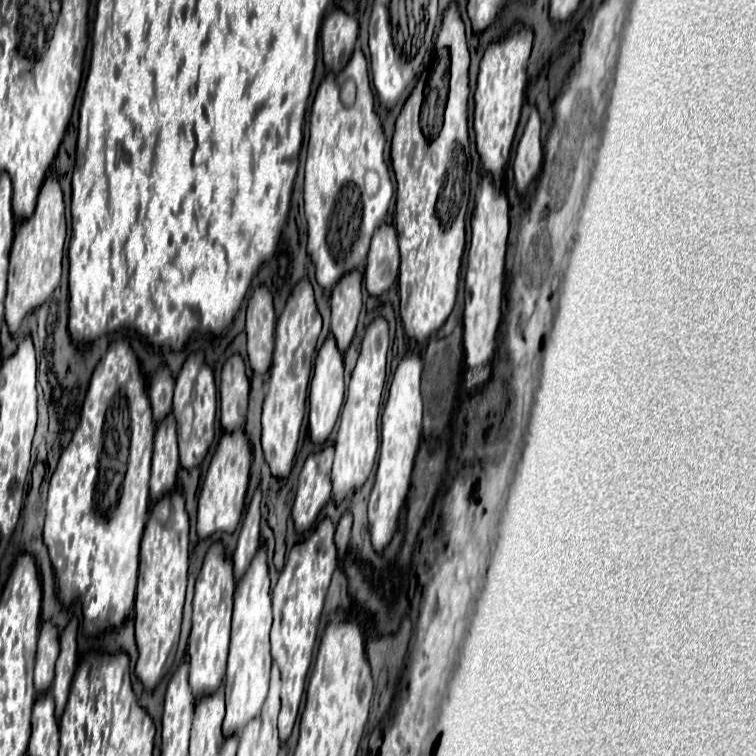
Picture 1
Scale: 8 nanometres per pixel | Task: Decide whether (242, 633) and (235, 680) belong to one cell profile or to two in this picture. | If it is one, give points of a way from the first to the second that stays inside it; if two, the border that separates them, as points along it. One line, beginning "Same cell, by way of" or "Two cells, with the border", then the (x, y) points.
Same cell, by way of (251, 631), (244, 672)

